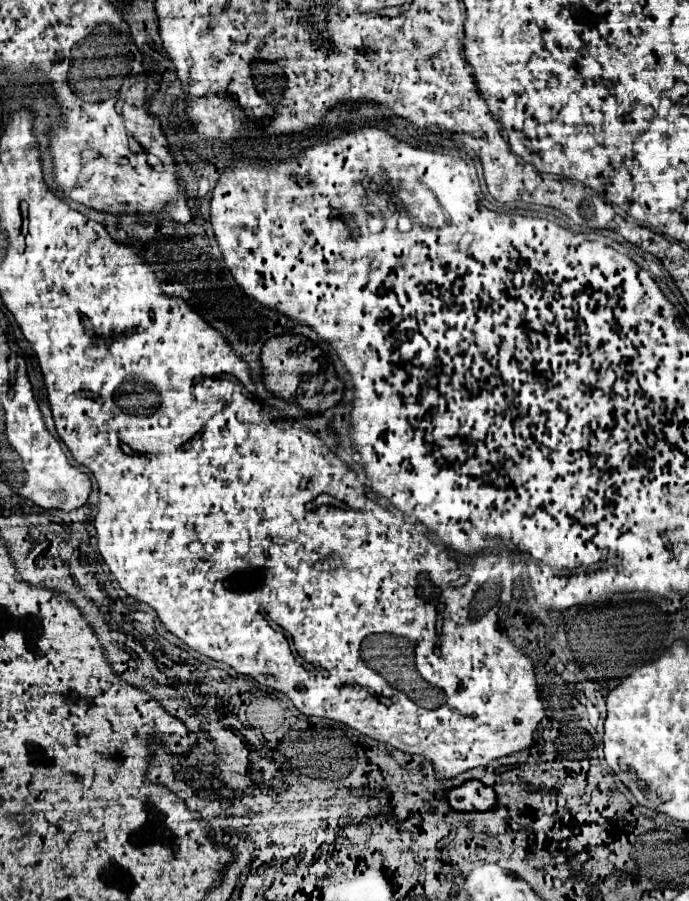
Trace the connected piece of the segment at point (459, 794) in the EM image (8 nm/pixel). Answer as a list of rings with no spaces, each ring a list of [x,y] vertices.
[[[469,780],[461,788],[449,790],[447,800],[451,808],[461,812],[487,812],[497,804],[495,790],[479,780]]]

